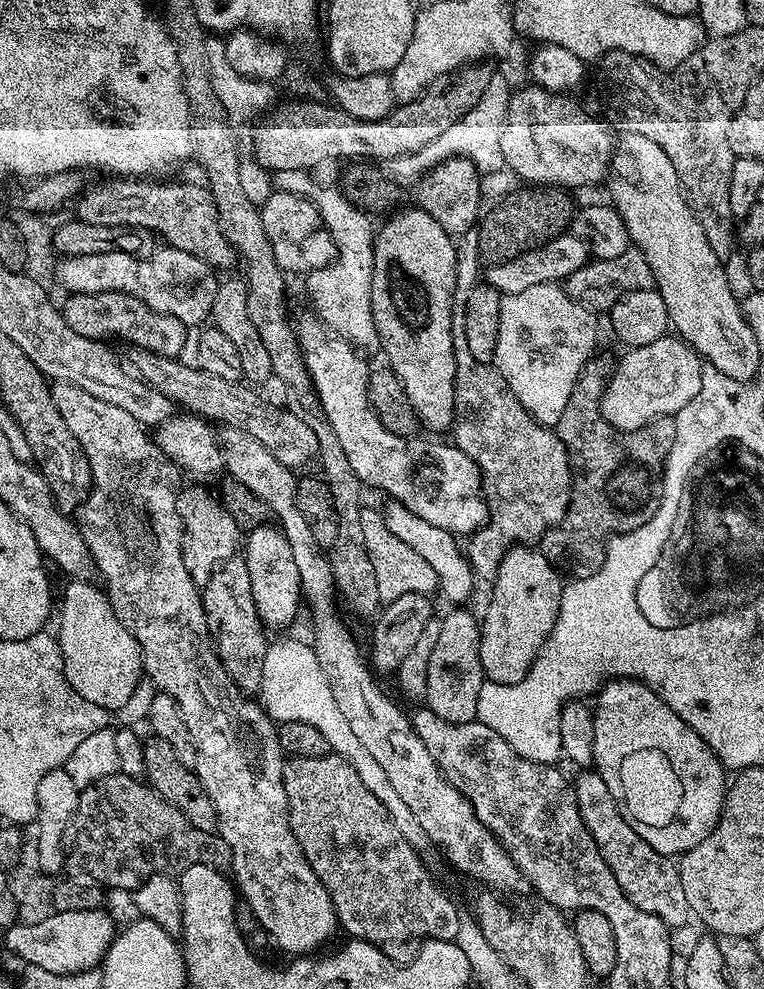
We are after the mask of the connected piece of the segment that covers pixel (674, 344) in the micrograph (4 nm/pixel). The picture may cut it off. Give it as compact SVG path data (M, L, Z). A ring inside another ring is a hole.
M675 335L658 338L658 342L650 342L650 346L628 348L625 353L621 360L615 361L612 374L605 383L608 385L602 388L600 398L600 409L606 422L610 422L610 426L618 430L633 432L663 416L675 417L676 412L682 410L682 406L686 406L686 402L690 402L690 398L694 398L694 394L698 394L702 386L702 374L705 370L702 358L689 344Z

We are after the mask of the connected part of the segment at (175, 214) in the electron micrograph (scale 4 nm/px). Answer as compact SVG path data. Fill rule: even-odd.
M108 178L105 180L108 181L105 184L98 185L97 188L89 187L75 201L75 219L87 224L110 226L111 228L144 228L148 232L155 232L167 247L194 254L200 260L206 261L213 270L232 268L235 264L237 267L236 249L224 236L224 231L220 228L220 222L216 219L216 206L212 202L212 193L203 183L164 184L168 182L143 182L138 178Z

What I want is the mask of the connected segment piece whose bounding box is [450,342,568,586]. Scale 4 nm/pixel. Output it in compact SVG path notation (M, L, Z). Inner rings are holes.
M463 342L457 343L456 345L456 389L454 390L454 410L456 415L452 417L452 427L450 429L451 443L455 447L462 449L470 459L480 467L480 474L483 483L486 485L486 499L488 502L488 520L483 527L479 528L478 531L471 533L470 539L466 544L466 555L469 562L472 563L472 575L476 577L477 581L481 585L491 585L495 581L496 575L498 574L498 566L502 562L504 553L513 546L528 546L533 542L539 541L541 536L546 534L546 530L559 526L564 521L561 518L565 500L567 500L568 493L568 472L567 464L565 464L564 452L560 448L560 444L556 443L556 440L552 439L551 427L539 424L534 417L527 412L518 402L518 398L514 398L514 394L506 386L506 382L502 378L502 374L492 364L483 364L478 362L474 358L474 354L470 354L468 349Z

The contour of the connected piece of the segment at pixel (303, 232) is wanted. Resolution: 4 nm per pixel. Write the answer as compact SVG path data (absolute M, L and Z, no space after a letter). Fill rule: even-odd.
M273 191L272 195L267 196L264 203L259 205L259 209L262 230L266 230L266 238L270 242L274 258L285 273L291 274L297 268L302 274L308 274L313 269L326 267L336 259L336 244L332 241L328 230L322 226L318 208L306 197Z

